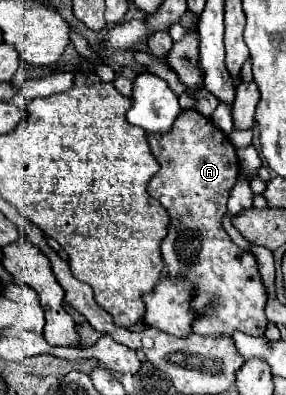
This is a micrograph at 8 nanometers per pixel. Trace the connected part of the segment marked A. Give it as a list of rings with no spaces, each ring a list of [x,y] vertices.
[[[182,110],[172,134],[148,134],[148,142],[150,142],[152,154],[162,166],[160,172],[150,180],[148,192],[168,210],[170,220],[172,220],[172,228],[168,230],[168,236],[162,240],[162,246],[160,246],[162,258],[166,264],[168,278],[172,278],[174,282],[184,278],[194,286],[192,298],[190,298],[192,300],[190,308],[196,314],[192,322],[192,332],[200,336],[212,336],[212,338],[232,336],[234,330],[240,330],[250,336],[262,336],[268,324],[268,318],[264,316],[264,306],[266,306],[268,296],[266,296],[264,284],[260,282],[256,260],[252,254],[240,250],[222,228],[226,202],[240,174],[234,146],[228,142],[224,132],[220,132],[212,124],[210,118],[204,118],[196,110]]]

